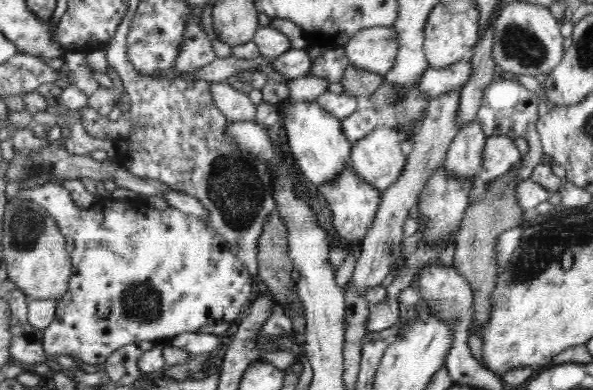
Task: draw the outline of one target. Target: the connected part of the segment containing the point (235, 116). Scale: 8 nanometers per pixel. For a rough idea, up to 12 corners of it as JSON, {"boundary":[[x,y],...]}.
{"boundary":[[210,83],[215,106],[229,122],[256,121],[249,94]]}

